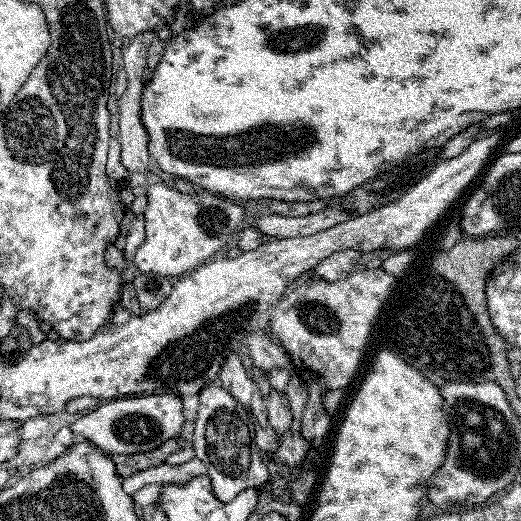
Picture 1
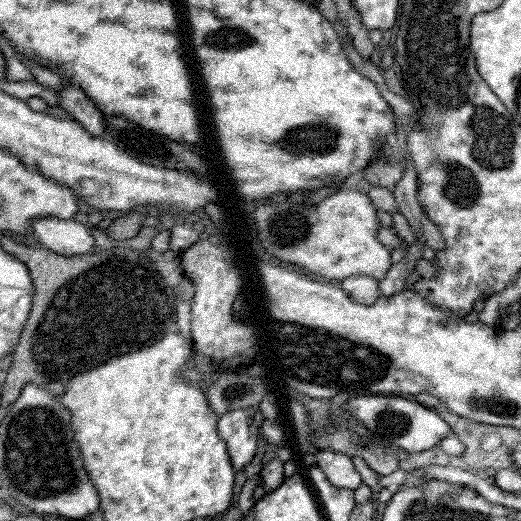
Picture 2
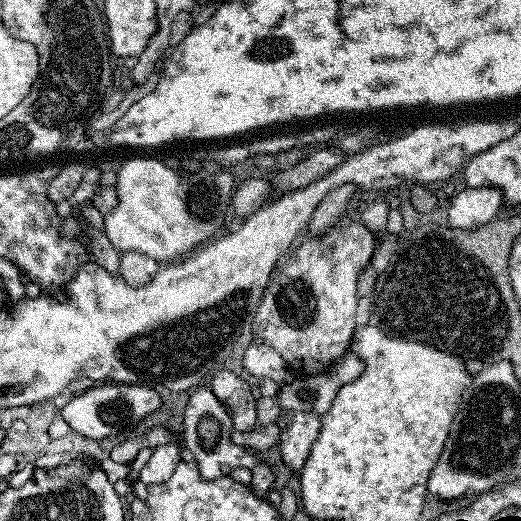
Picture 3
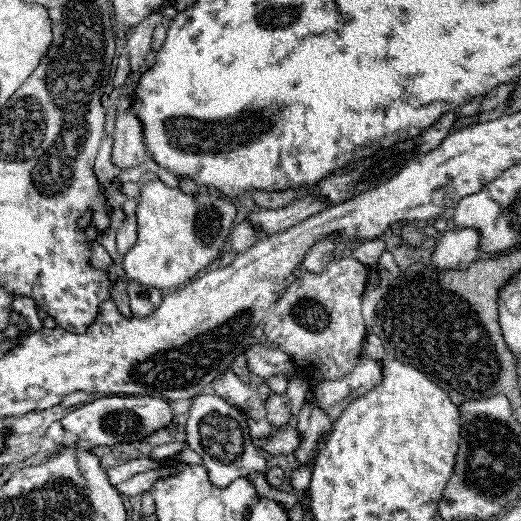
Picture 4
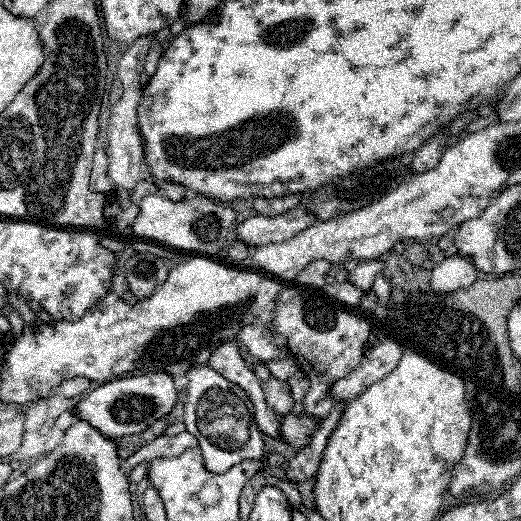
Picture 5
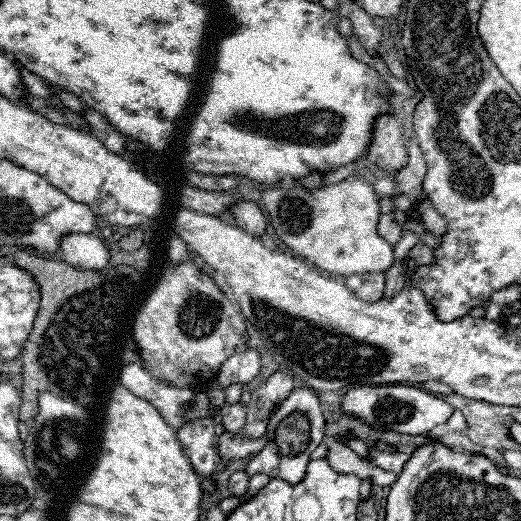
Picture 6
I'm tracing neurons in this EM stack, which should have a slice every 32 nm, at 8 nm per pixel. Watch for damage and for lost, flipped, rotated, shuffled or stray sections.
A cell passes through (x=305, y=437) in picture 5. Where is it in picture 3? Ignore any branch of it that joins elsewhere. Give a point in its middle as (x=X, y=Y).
(x=268, y=437)

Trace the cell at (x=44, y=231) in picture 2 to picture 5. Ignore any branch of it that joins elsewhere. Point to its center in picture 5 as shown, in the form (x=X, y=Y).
(x=454, y=273)

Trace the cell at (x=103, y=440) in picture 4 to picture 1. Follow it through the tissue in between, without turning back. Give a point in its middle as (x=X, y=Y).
(x=116, y=428)

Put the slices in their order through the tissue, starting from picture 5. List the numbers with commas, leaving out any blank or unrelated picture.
5, 1, 4, 6, 3, 2

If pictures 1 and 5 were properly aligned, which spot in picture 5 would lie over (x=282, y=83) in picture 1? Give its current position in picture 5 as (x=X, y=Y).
(x=270, y=78)

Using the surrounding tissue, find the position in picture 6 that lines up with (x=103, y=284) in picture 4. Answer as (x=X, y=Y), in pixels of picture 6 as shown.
(x=415, y=277)

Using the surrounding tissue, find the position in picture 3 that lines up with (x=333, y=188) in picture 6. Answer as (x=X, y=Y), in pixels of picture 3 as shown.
(x=164, y=167)

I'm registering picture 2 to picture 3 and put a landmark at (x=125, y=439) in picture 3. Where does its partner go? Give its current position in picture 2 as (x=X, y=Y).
(x=379, y=448)

